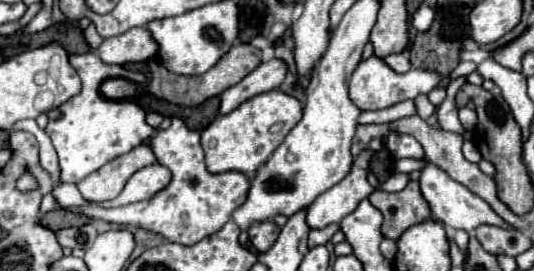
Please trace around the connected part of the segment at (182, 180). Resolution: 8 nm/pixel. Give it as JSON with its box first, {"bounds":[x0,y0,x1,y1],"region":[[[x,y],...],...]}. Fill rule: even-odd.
{"bounds":[69,117,251,245],"region":[[[179,117],[171,119],[169,129],[155,133],[151,149],[157,161],[167,169],[171,169],[173,173],[171,183],[163,191],[159,191],[147,201],[131,203],[125,207],[101,209],[85,205],[85,207],[71,207],[69,211],[79,211],[91,219],[105,219],[117,225],[143,227],[163,235],[167,241],[193,245],[203,237],[219,231],[231,219],[231,213],[247,199],[247,189],[251,187],[247,175],[235,171],[209,173],[205,167],[203,149],[199,145],[199,133],[187,129],[187,125]]]}

